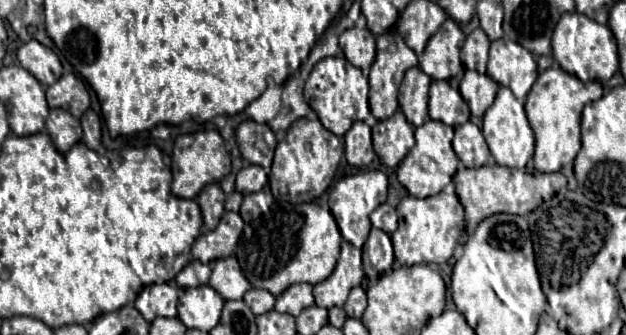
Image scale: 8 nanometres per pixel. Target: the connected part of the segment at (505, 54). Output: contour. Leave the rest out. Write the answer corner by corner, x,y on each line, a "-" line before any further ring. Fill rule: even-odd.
503,37
491,43
487,75
499,85
509,87
513,95
523,103
531,85
537,79
537,61
531,51

